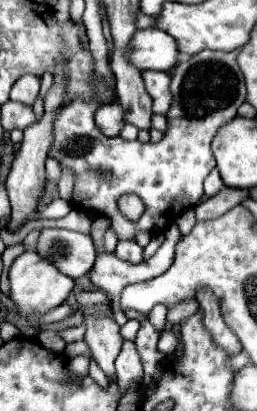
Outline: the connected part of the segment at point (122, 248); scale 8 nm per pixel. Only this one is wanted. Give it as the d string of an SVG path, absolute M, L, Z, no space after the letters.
M118 240L118 246L116 246L116 256L126 260L126 262L132 262L132 264L138 264L142 262L142 248L136 244L136 242L128 242L128 240Z

